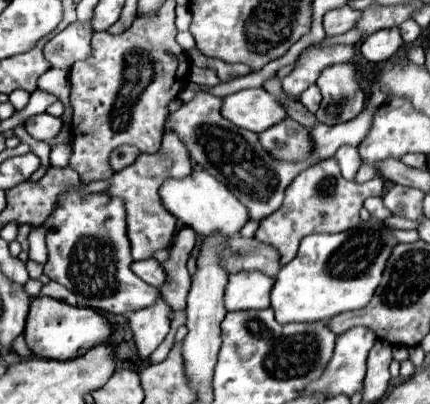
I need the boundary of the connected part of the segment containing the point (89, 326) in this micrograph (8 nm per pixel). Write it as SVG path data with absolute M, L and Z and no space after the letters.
M48 296L32 298L30 312L26 318L26 328L24 328L24 338L28 348L36 356L52 358L52 360L70 360L70 358L82 356L92 346L104 342L110 334L112 334L112 326L96 310L70 306L66 302L60 302Z

